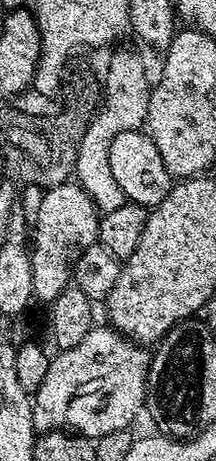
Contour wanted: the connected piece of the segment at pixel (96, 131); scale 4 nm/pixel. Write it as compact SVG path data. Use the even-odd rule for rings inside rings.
M140 87L140 91L132 91L128 99L124 99L124 95L120 95L120 99L108 99L108 108L109 112L104 112L104 115L93 123L88 138L83 138L80 142L74 172L75 182L79 183L82 189L86 189L96 210L101 213L118 209L126 201L122 189L118 187L118 182L110 171L110 147L111 142L123 131L138 131L145 126L148 110L144 107L144 87Z

